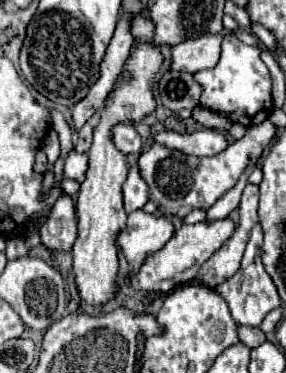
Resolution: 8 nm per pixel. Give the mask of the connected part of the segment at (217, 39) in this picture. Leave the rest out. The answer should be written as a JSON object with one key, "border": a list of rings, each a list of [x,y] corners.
{"border":[[[202,35],[174,45],[170,69],[184,73],[212,69],[220,59],[220,43],[222,43],[220,35]]]}

